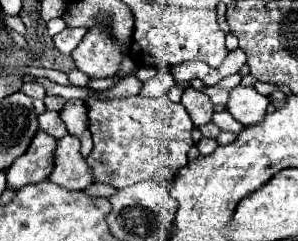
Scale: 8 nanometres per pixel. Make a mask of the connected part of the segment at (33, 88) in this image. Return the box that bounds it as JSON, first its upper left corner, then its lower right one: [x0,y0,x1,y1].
[21,83,45,99]

